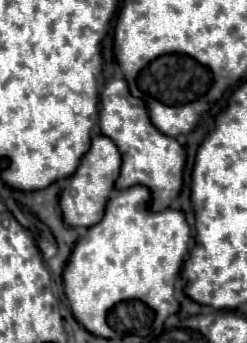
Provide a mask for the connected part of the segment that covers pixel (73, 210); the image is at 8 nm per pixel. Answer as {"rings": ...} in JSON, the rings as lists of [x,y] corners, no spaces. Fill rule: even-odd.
{"rings":[[[103,134],[93,136],[93,144],[89,152],[83,156],[77,172],[71,176],[69,186],[61,190],[59,204],[63,210],[63,220],[69,226],[85,226],[85,228],[97,224],[105,214],[105,204],[109,200],[109,194],[115,188],[119,170],[121,170],[121,152],[115,146],[115,142]]]}

